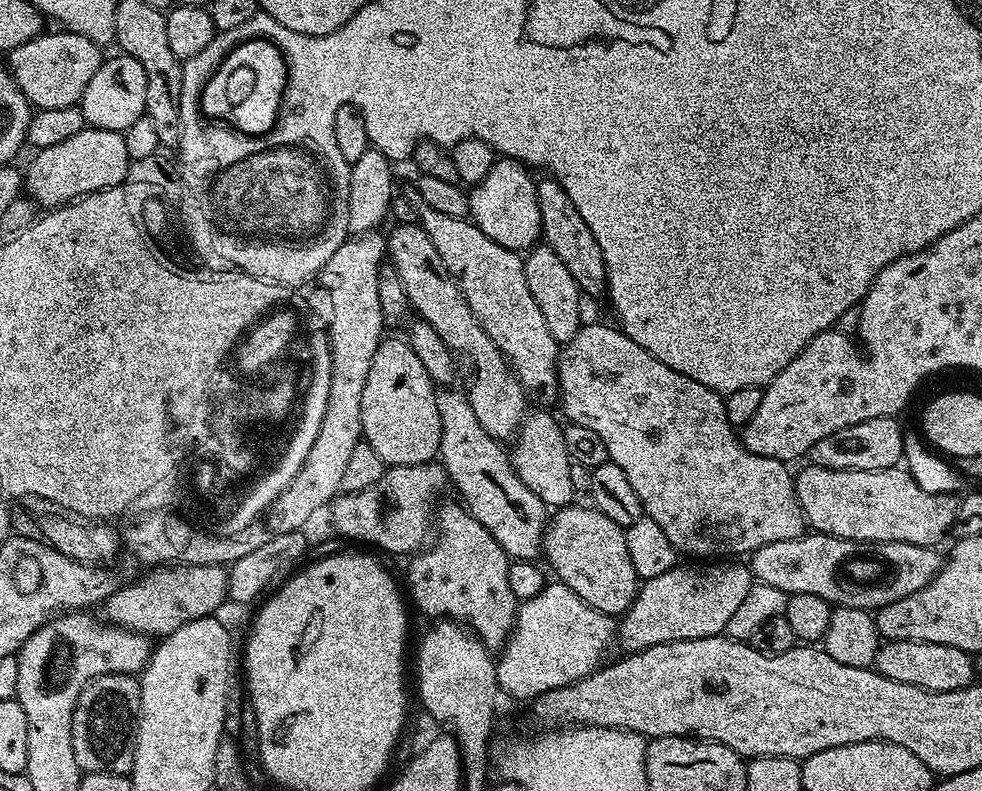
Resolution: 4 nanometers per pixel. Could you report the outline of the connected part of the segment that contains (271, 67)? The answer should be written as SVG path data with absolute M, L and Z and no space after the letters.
M269 35L245 36L243 39L235 40L213 65L208 76L204 77L204 83L200 84L200 91L197 92L199 116L218 127L224 120L231 118L232 104L241 104L246 111L261 112L264 116L258 117L257 120L244 116L241 120L226 121L223 129L228 131L229 135L252 138L259 137L262 132L274 130L276 117L273 114L282 110L282 94L286 79L282 46L275 42L276 40Z

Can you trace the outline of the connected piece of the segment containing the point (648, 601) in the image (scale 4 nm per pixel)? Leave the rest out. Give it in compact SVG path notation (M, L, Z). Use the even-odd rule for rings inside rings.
M744 562L684 563L639 585L631 608L618 620L621 653L641 652L666 642L721 635L754 585L751 567Z

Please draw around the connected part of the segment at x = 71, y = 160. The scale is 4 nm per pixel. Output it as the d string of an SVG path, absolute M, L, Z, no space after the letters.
M86 126L78 134L66 138L66 142L62 142L59 146L46 146L39 149L35 155L28 172L26 168L26 192L44 210L63 208L64 205L79 200L81 196L89 192L101 192L107 188L116 188L125 183L128 178L130 161L126 154L126 142L119 132Z

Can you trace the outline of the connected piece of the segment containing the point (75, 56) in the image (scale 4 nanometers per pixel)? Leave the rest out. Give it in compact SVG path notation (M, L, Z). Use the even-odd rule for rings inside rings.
M45 31L30 42L22 42L22 46L6 56L14 82L36 110L62 110L62 106L79 105L86 86L90 86L90 78L98 74L105 61L101 45L77 32L59 31Z

